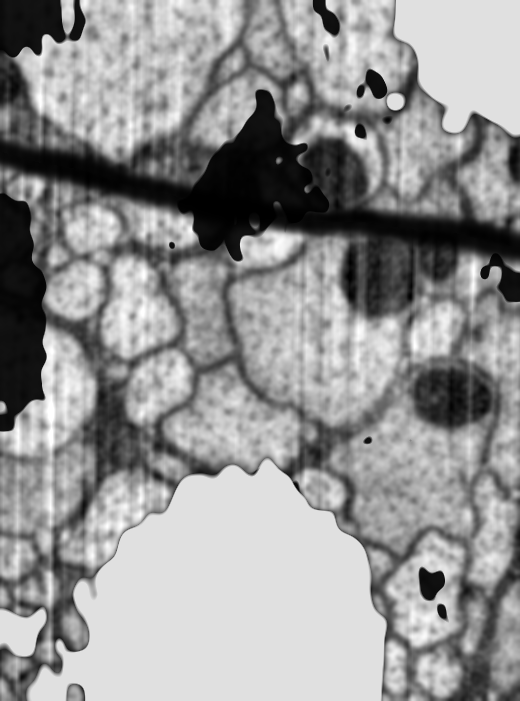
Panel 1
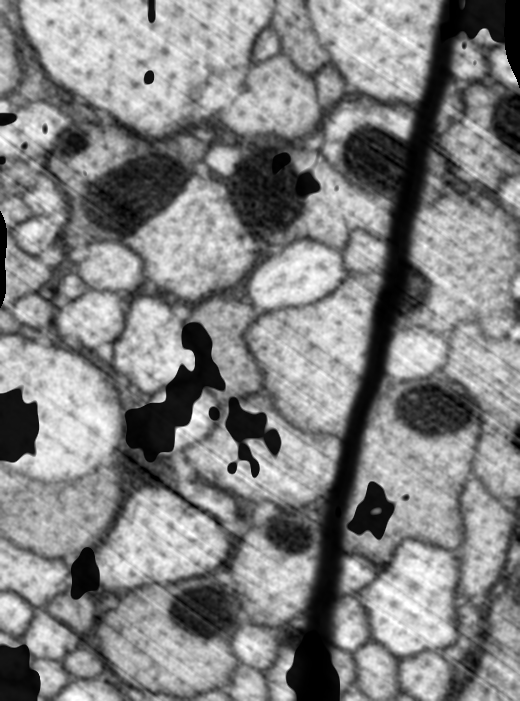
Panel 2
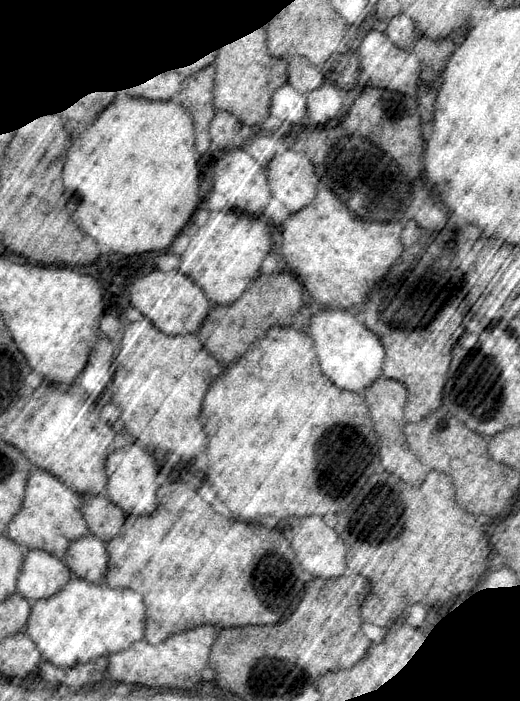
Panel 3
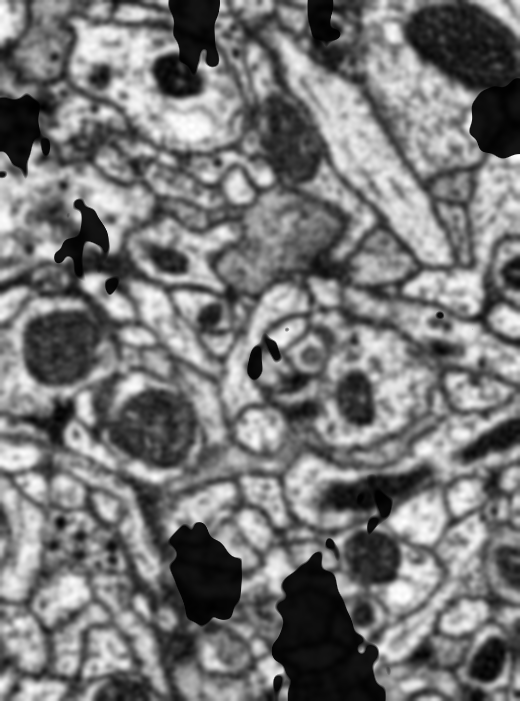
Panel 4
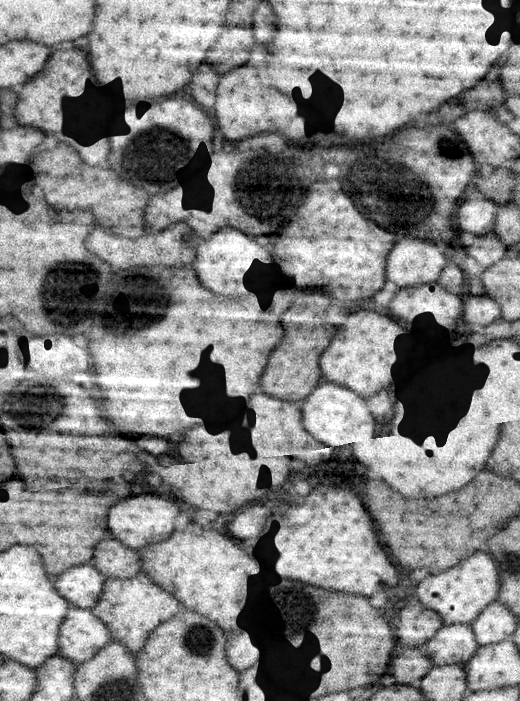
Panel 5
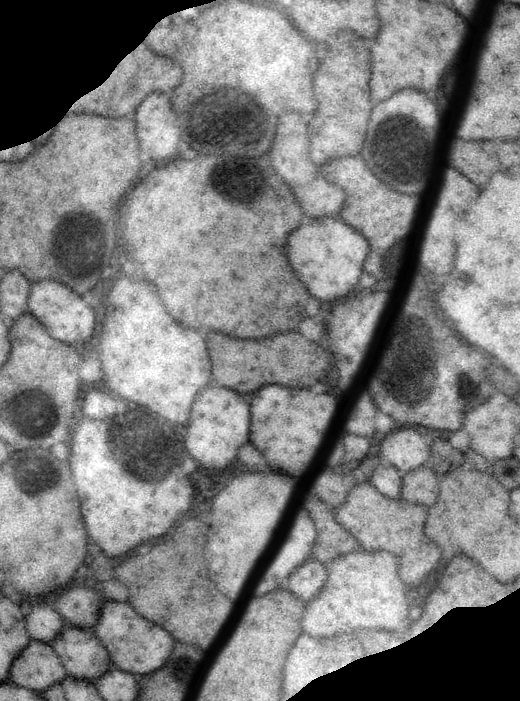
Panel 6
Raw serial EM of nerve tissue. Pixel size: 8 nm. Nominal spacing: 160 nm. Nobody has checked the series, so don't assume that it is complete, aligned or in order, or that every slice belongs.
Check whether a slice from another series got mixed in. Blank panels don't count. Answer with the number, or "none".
4

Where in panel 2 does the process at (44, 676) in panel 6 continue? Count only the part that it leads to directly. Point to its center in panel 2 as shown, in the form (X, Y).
(50, 677)

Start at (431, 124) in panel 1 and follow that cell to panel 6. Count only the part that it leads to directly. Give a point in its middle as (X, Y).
(419, 37)

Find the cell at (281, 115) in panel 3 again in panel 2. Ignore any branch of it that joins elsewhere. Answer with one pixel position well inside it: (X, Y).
(41, 232)

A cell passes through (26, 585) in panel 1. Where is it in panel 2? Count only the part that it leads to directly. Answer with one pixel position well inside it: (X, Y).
(77, 609)

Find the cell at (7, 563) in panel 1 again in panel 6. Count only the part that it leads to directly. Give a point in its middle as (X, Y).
(135, 645)

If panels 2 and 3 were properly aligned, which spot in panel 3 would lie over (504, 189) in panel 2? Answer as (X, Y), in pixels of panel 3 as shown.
(496, 556)

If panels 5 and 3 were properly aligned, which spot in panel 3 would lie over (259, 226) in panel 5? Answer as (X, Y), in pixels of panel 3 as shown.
(381, 330)

